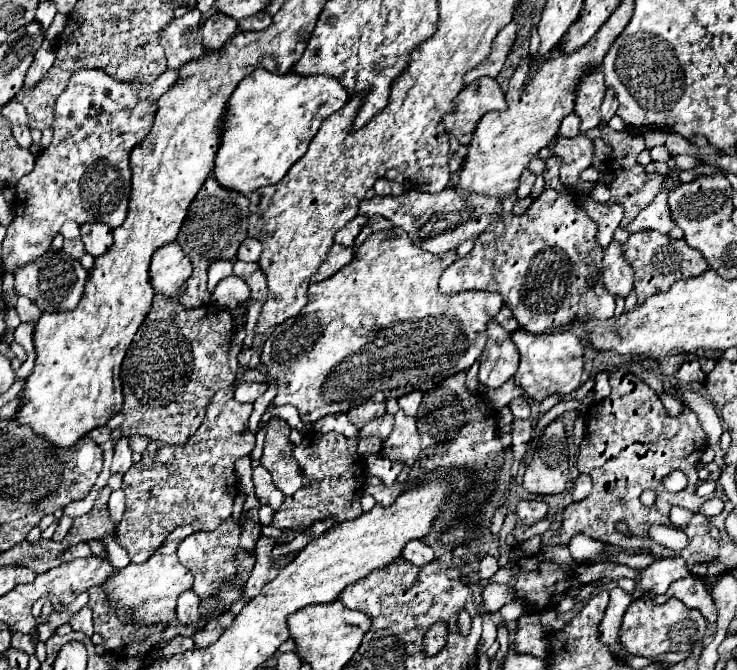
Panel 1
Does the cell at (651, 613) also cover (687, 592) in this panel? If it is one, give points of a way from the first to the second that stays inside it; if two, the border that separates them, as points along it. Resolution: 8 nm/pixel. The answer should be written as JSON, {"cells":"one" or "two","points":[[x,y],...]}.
{"cells":"two","points":[[653,600],[654,604],[664,604],[670,598],[677,598],[686,604],[688,608],[700,610],[709,620]]}

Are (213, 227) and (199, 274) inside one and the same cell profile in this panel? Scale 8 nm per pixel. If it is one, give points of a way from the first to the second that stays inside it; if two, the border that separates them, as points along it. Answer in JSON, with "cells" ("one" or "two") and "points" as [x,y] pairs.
{"cells":"one","points":[[195,253]]}

